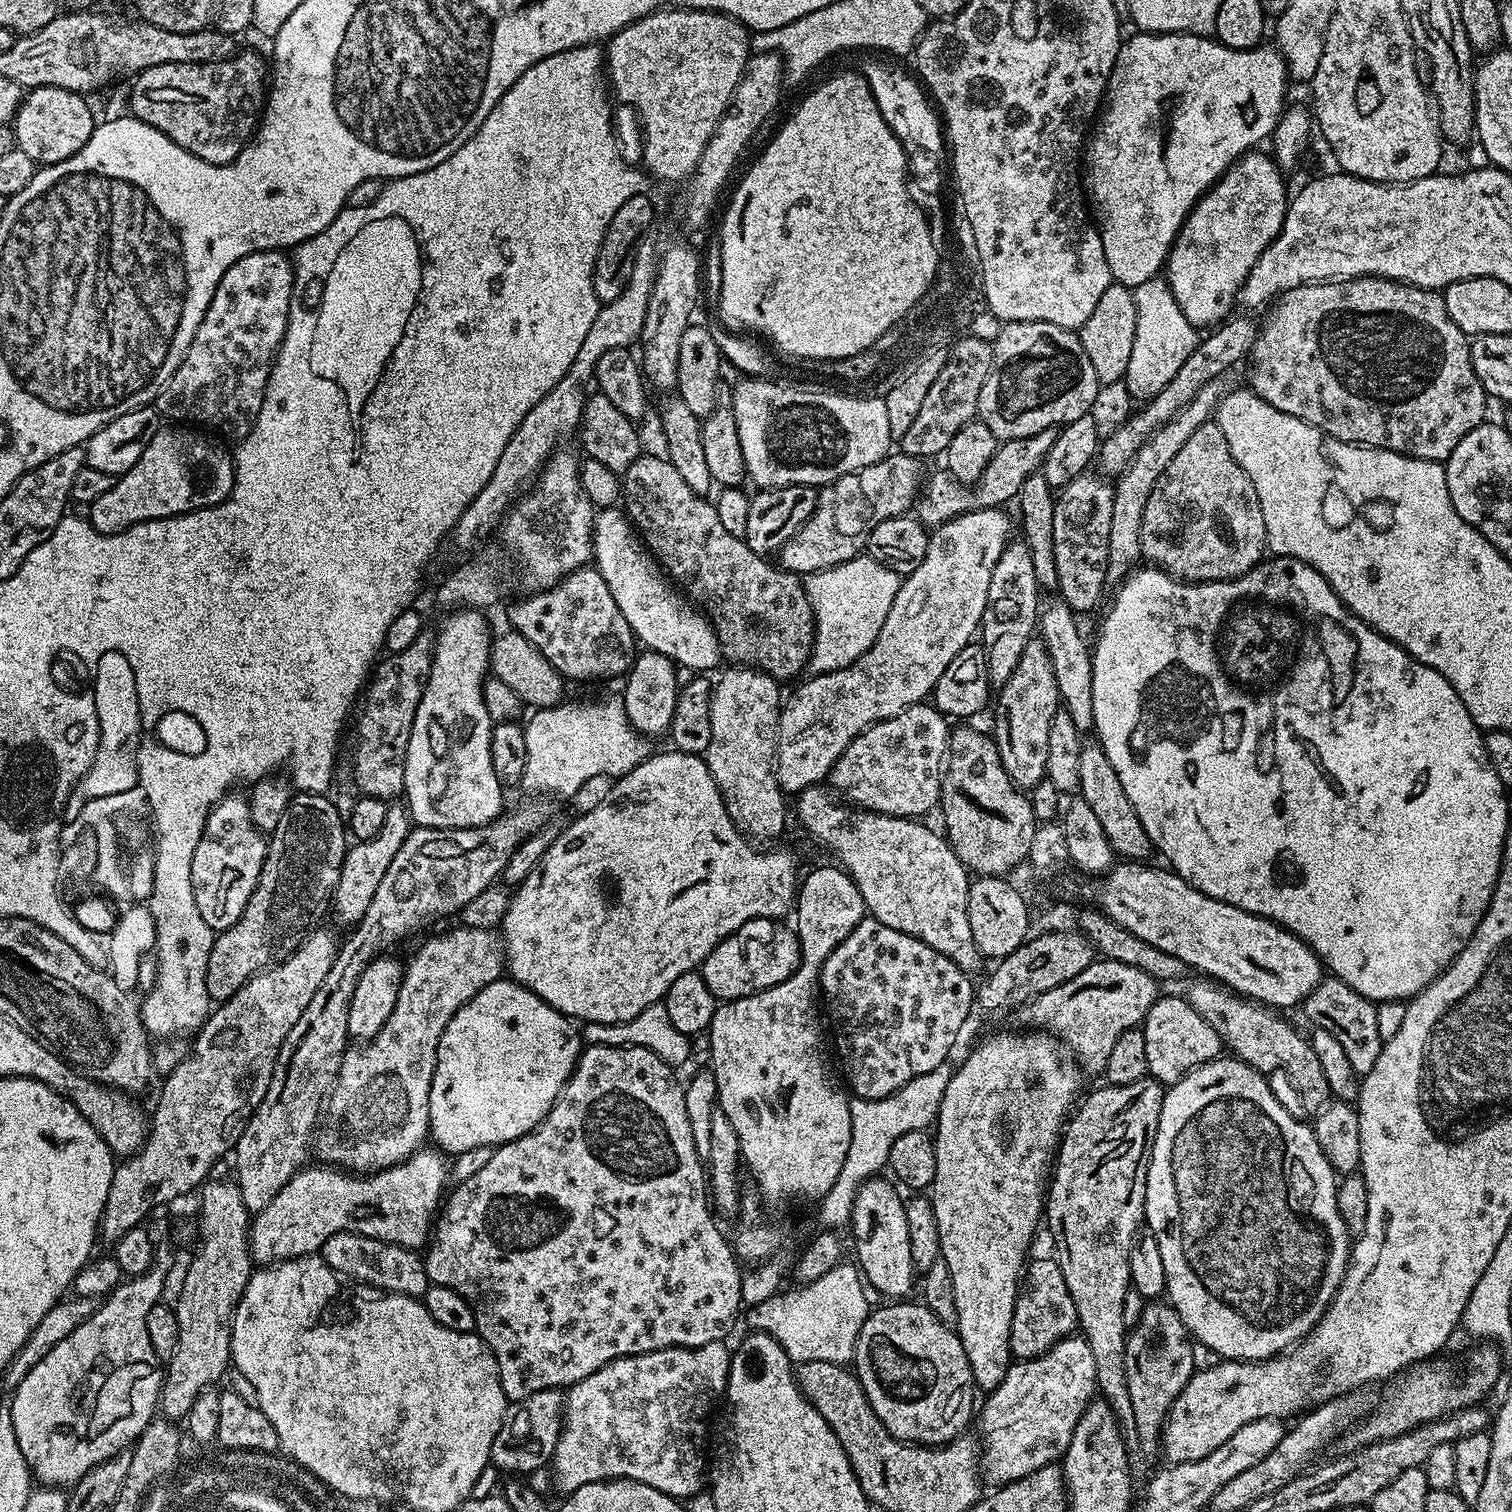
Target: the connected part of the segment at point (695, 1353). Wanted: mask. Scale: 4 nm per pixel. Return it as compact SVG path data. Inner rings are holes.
M715 1340L706 1346L698 1346L697 1348L663 1348L637 1356L623 1356L606 1366L602 1366L602 1370L596 1370L594 1374L582 1378L582 1382L573 1384L571 1388L567 1389L564 1397L564 1418L560 1429L560 1437L554 1446L554 1454L550 1461L550 1480L554 1488L557 1488L560 1494L567 1494L587 1484L596 1484L600 1480L637 1480L640 1484L650 1486L662 1494L675 1496L681 1502L687 1501L690 1496L701 1495L703 1488L700 1487L703 1484L705 1487L706 1484L704 1439L708 1436L708 1424L704 1419L711 1414L716 1399L719 1396L721 1399L728 1387L728 1370L732 1357L730 1348L727 1348L726 1345L727 1343Z

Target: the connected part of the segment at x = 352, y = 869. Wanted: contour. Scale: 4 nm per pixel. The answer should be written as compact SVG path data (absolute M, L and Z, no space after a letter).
M400 802L393 803L386 810L382 830L378 830L374 838L353 843L345 851L342 870L338 874L336 889L332 892L330 901L331 915L336 915L338 923L355 926L362 918L362 914L366 914L366 909L374 899L374 893L377 892L382 877L386 875L386 869L390 867L390 862L394 862L394 854L398 854L402 842L406 842L408 833L413 827L412 817L409 816L407 807Z

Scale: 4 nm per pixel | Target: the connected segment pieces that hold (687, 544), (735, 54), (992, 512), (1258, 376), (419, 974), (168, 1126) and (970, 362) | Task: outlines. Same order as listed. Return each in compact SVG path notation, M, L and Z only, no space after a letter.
M642 454L630 464L622 474L622 504L657 563L711 620L725 661L759 668L778 682L785 682L809 667L816 625L801 577L779 566L763 568L763 561L758 559L756 552L750 550L741 537L726 531L719 521L715 505L690 490L667 457Z
M669 6L626 26L606 44L606 80L617 101L636 108L644 127L644 164L660 180L687 181L698 166L706 142L714 134L730 98L748 64L750 32L740 21L724 12Z
M977 508L939 525L929 535L926 558L922 566L903 577L898 598L878 630L878 638L866 654L862 654L850 666L833 672L813 675L792 697L787 697L780 710L780 730L776 734L776 777L788 794L799 794L806 788L821 783L831 773L834 762L870 725L894 718L910 706L927 701L933 695L942 670L954 662L954 657L968 644L973 643L986 610L986 594L990 594L990 574L998 566L998 558L1010 543L1008 531L1012 524L1000 508Z
M1358 276L1351 280L1329 280L1327 282L1303 284L1294 290L1282 293L1275 303L1267 309L1267 312L1268 317L1265 318L1264 324L1262 320L1259 325L1256 341L1250 353L1250 361L1252 360L1252 384L1250 383L1250 388L1258 398L1270 402L1270 406L1274 406L1274 410L1282 410L1282 414L1290 414L1294 418L1298 418L1302 422L1320 429L1324 435L1332 436L1334 439L1341 440L1347 444L1359 444L1365 448L1385 448L1391 452L1400 452L1403 456L1413 456L1419 460L1434 460L1437 462L1447 462L1450 454L1454 454L1458 442L1462 442L1462 438L1466 438L1466 434L1470 434L1470 430L1474 430L1480 424L1485 423L1484 400L1486 401L1486 393L1482 382L1478 382L1478 374L1474 374L1469 337L1465 336L1462 330L1458 330L1458 326L1454 326L1454 318L1450 318L1450 314L1446 314L1446 302L1439 291L1430 288L1419 288L1413 284L1402 284L1398 280L1385 280L1383 276Z
M456 926L453 932L444 932L441 936L434 936L421 946L420 950L413 956L412 961L407 961L402 978L402 990L398 990L398 1002L394 1006L394 1014L386 1018L386 1026L378 1030L374 1039L361 1043L359 1046L349 1047L342 1058L340 1073L336 1075L336 1083L326 1100L326 1111L322 1116L322 1123L314 1136L314 1152L321 1156L323 1163L328 1166L335 1166L341 1170L351 1170L356 1174L371 1174L380 1171L381 1168L393 1168L395 1164L403 1164L404 1160L410 1158L425 1147L430 1136L428 1123L430 1122L430 1086L434 1078L434 1066L438 1054L438 1042L454 1014L470 998L474 998L486 986L490 986L496 980L501 979L506 972L506 945L499 935L492 930L474 930Z
M324 926L317 927L299 947L283 957L285 960L281 964L273 963L257 976L251 976L230 999L217 1007L220 1008L217 1012L215 1009L204 1021L195 1033L192 1053L189 1056L187 1053L180 1065L163 1077L164 1085L160 1088L156 1109L150 1112L150 1131L144 1145L136 1155L117 1163L106 1194L106 1206L100 1215L98 1236L101 1241L105 1240L108 1246L115 1245L126 1230L141 1227L149 1219L152 1206L171 1205L179 1196L192 1191L195 1193L213 1175L212 1167L227 1152L229 1155L230 1150L235 1149L242 1130L262 1098L266 1098L266 1090L270 1090L270 1078L286 1034L290 1034L294 1022L302 1018L302 1010L310 1006L310 998L314 998L330 966L334 966L337 947L338 940Z
M964 334L956 339L946 358L946 366L942 366L938 378L934 378L934 383L930 385L930 391L922 401L914 423L906 429L906 434L902 434L898 442L899 451L921 458L943 457L954 434L958 434L958 430L962 430L962 426L966 426L971 420L977 419L982 386L986 386L986 378L991 369L992 344L989 341L974 338L971 334Z

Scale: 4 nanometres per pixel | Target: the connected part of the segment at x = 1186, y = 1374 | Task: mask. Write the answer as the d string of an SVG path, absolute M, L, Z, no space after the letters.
M1148 1302L1142 1318L1128 1333L1126 1342L1126 1386L1134 1406L1134 1426L1138 1430L1140 1449L1145 1457L1157 1455L1162 1444L1164 1421L1172 1404L1182 1394L1194 1371L1192 1346L1194 1340L1176 1309L1168 1302Z

